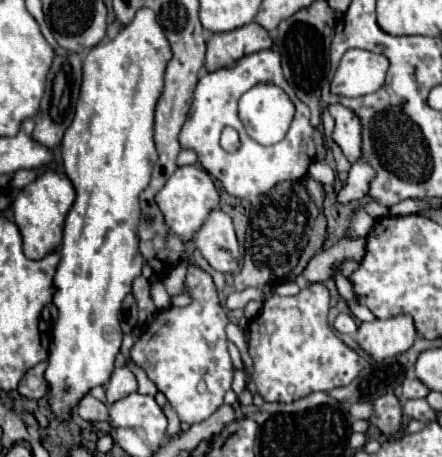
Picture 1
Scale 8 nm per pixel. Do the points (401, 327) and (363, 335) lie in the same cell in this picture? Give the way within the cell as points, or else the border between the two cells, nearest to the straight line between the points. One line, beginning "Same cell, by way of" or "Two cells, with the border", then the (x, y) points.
Same cell, by way of (378, 335), (364, 332)

